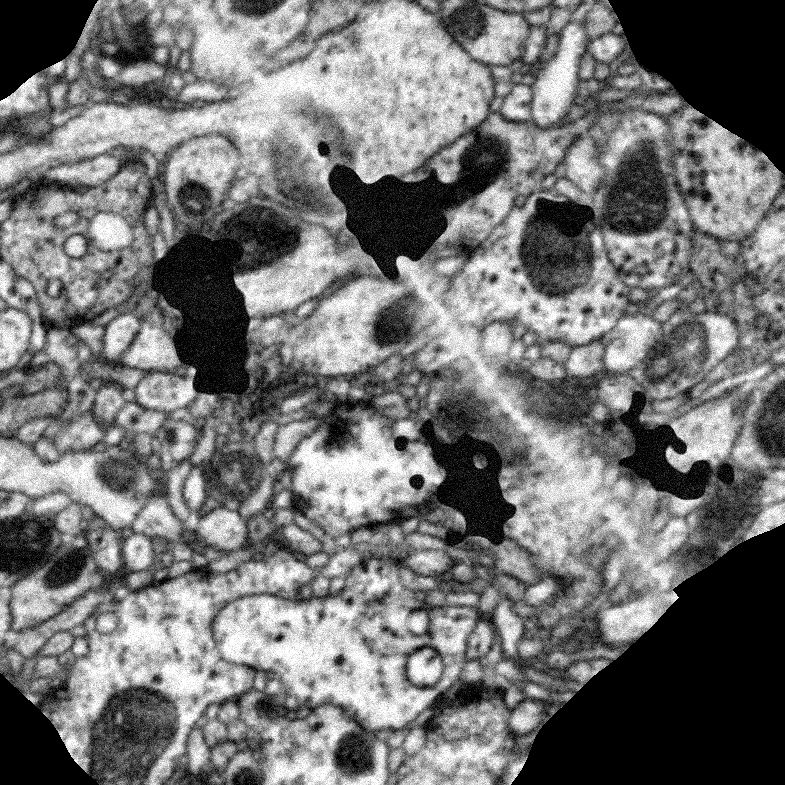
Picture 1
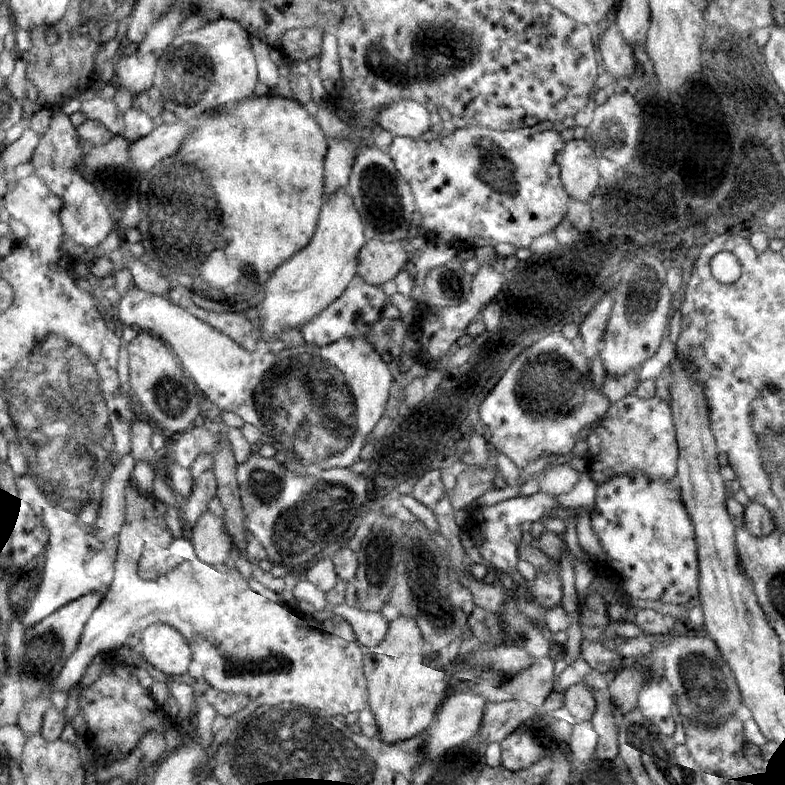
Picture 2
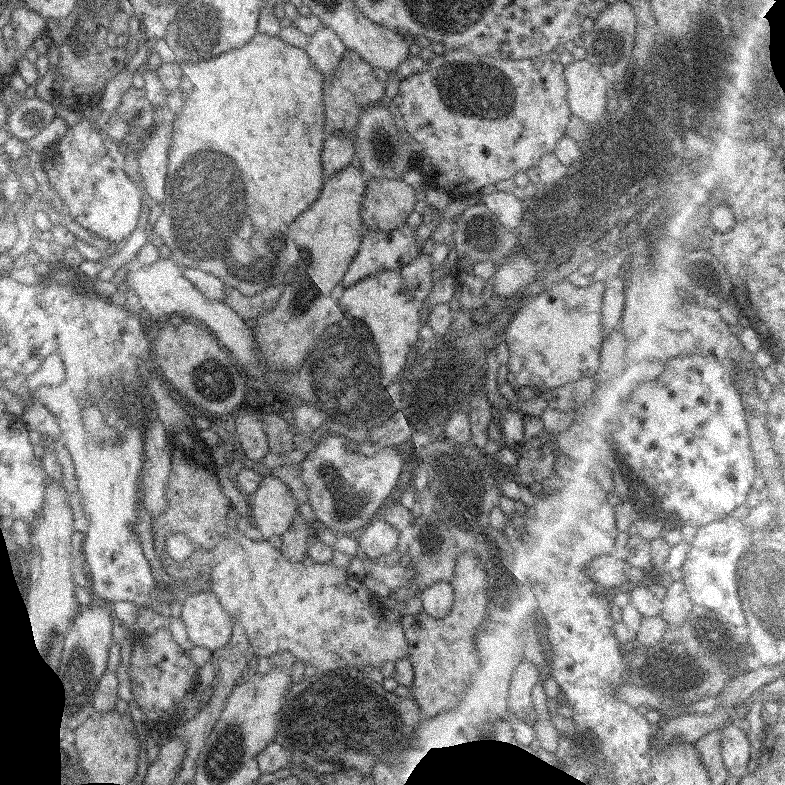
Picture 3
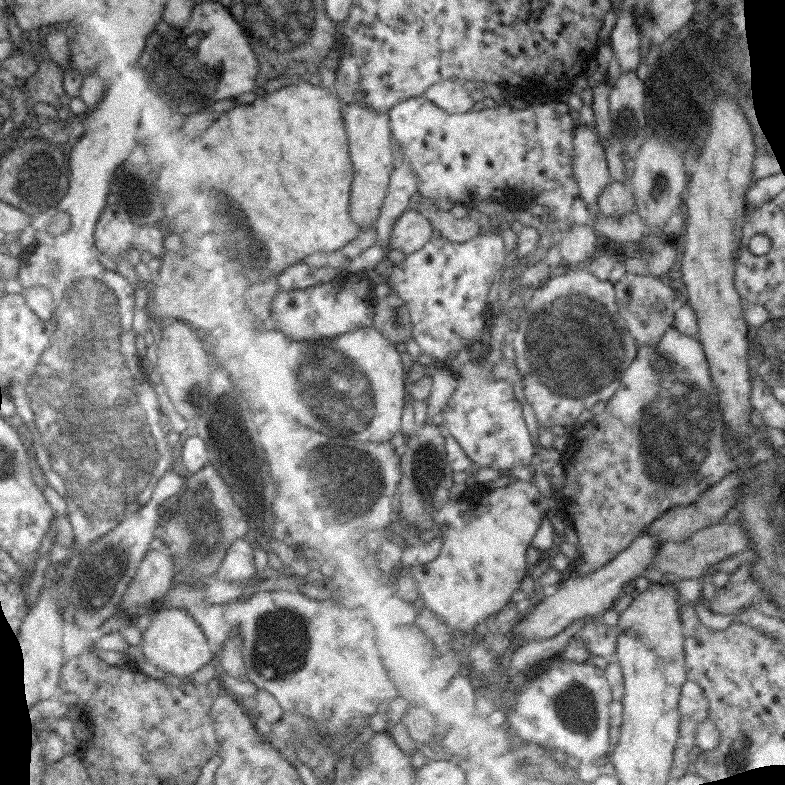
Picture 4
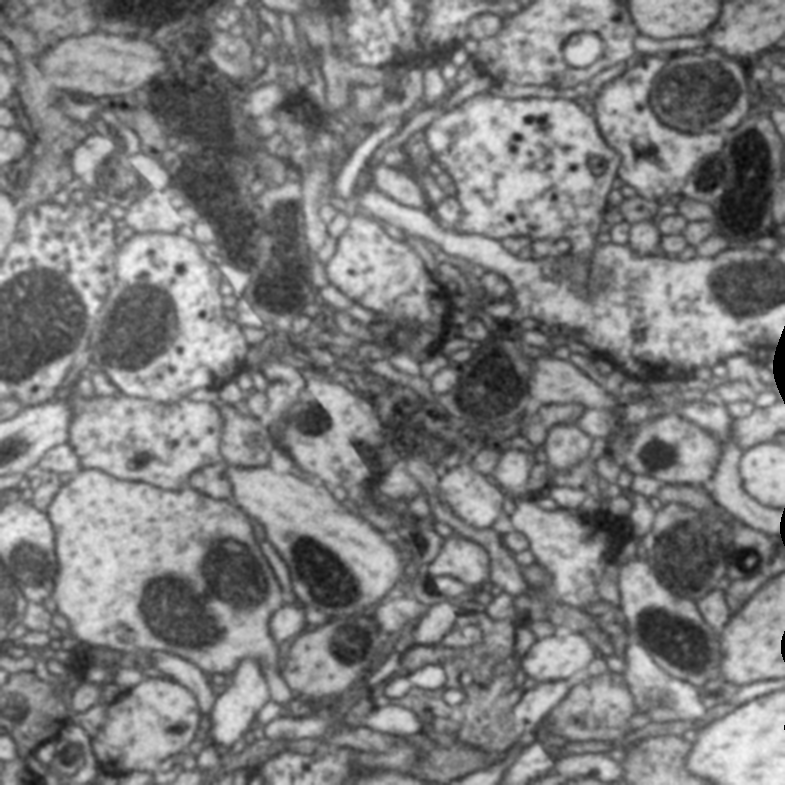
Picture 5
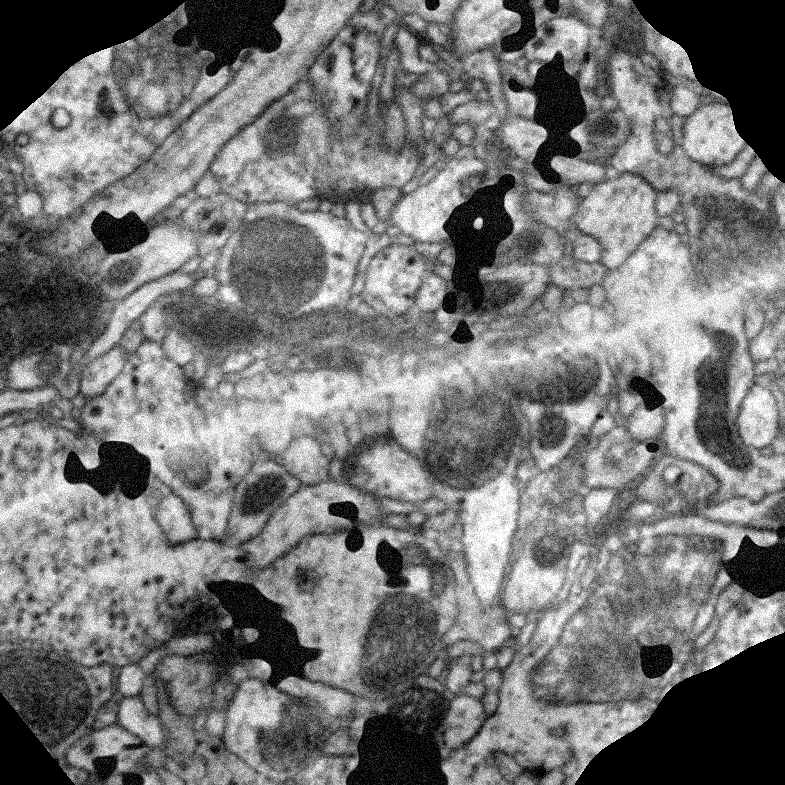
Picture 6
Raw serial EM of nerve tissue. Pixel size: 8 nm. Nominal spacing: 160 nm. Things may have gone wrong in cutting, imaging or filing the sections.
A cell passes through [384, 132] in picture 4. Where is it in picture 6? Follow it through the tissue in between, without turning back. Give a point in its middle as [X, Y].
[319, 506]

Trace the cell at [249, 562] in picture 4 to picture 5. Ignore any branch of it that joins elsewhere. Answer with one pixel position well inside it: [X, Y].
[465, 558]

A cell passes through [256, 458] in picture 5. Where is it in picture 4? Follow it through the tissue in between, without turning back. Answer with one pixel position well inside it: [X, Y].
[411, 232]

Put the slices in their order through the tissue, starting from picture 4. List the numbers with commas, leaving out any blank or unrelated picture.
4, 6, 2, 3, 5, 1

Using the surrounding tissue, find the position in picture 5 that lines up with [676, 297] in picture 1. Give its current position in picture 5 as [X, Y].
[81, 211]

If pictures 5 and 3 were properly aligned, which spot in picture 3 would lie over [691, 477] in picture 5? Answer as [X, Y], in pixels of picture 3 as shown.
[412, 705]

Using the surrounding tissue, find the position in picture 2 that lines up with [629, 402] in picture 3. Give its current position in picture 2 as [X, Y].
[589, 496]

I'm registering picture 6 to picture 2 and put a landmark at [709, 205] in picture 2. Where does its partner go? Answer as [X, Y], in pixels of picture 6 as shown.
[34, 254]

